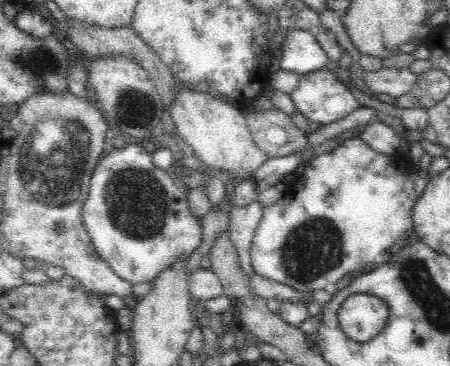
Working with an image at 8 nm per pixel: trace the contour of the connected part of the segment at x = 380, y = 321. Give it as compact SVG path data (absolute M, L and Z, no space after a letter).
M353 294L343 302L338 319L342 331L349 339L367 342L377 336L388 323L387 304L367 294Z

